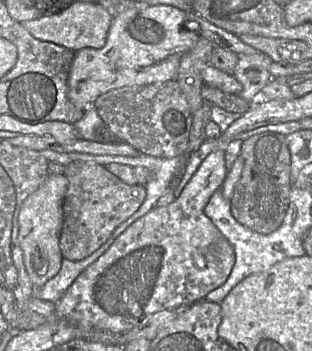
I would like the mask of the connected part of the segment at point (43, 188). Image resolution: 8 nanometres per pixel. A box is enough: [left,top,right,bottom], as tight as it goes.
[18,174,68,287]

